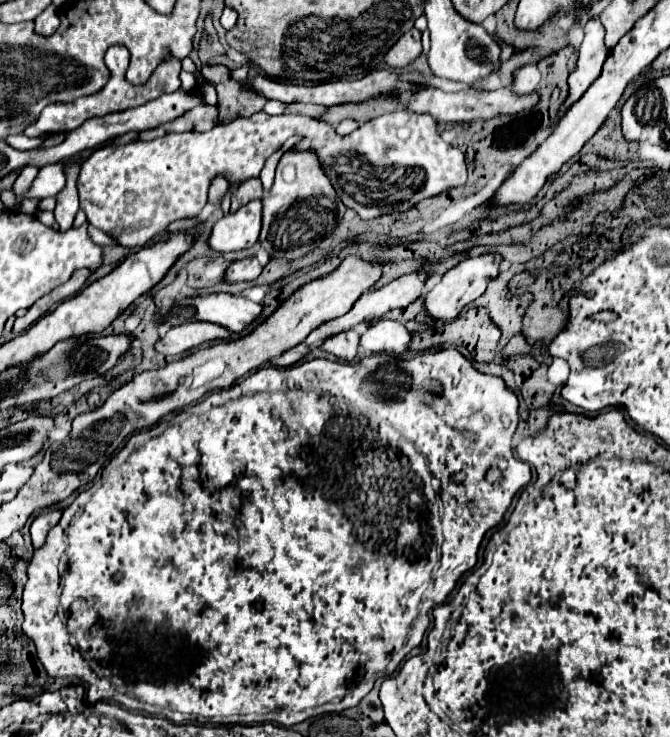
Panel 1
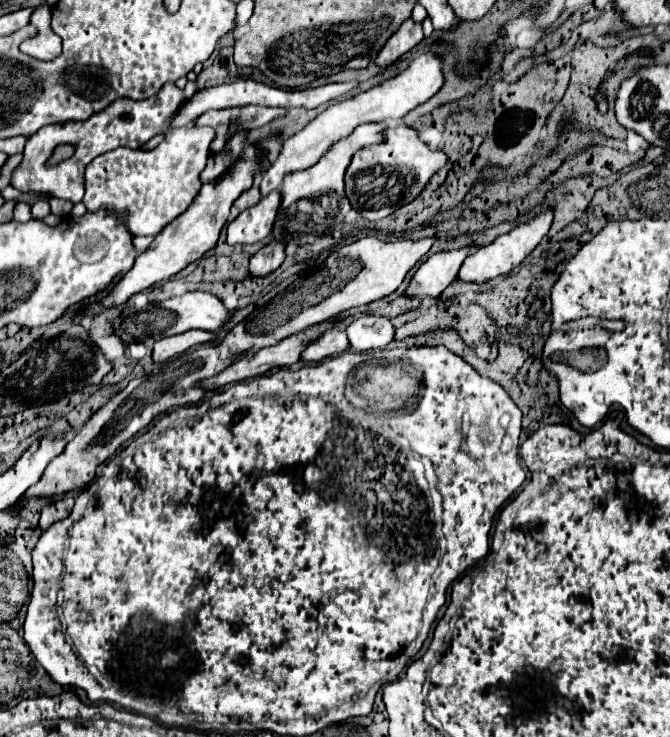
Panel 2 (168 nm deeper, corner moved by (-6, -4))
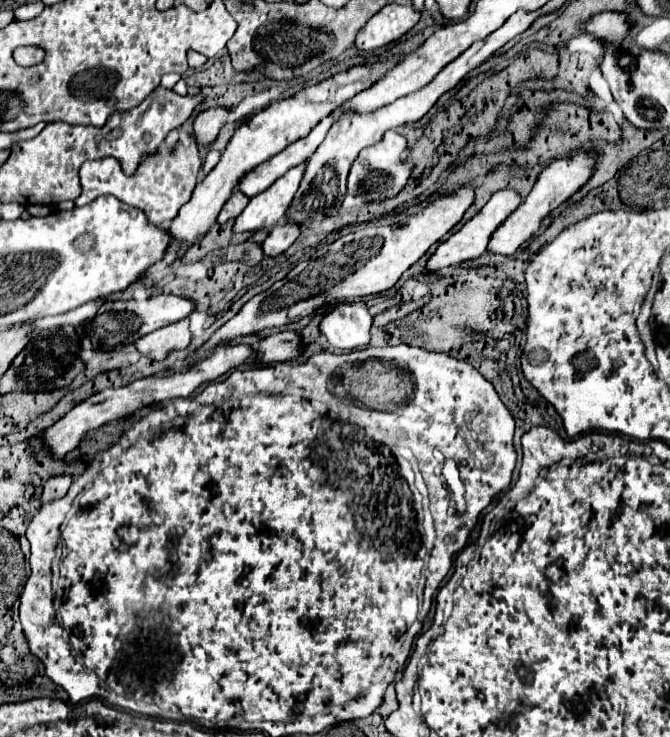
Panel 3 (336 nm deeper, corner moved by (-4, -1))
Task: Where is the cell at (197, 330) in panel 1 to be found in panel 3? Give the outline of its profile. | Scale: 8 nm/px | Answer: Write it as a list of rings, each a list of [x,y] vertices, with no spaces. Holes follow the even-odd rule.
[[[180,319],[172,325],[166,325],[164,329],[156,329],[144,337],[140,337],[134,345],[136,349],[156,361],[166,359],[170,351],[186,349],[190,343],[190,331],[188,331],[188,319]]]

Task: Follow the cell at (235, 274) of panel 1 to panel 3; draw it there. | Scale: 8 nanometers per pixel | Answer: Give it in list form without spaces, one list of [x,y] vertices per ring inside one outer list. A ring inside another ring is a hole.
[[[286,223],[282,227],[274,227],[266,241],[262,243],[262,249],[264,249],[264,255],[268,257],[276,257],[280,253],[284,253],[300,235],[300,225],[296,223]]]

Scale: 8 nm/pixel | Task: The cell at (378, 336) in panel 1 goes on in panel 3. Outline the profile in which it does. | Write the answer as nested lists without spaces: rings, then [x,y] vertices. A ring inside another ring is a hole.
[[[358,303],[332,305],[318,325],[328,343],[342,351],[364,349],[370,341],[370,327],[372,315]]]

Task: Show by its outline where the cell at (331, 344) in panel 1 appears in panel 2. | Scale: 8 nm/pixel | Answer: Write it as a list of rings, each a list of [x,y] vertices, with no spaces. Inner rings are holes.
[[[330,330],[330,332],[326,332],[318,342],[310,344],[310,346],[306,348],[306,352],[302,352],[302,360],[306,360],[306,362],[320,362],[320,360],[324,360],[324,358],[342,354],[342,352],[346,352],[346,350],[350,350],[350,342],[348,342],[346,332]]]

